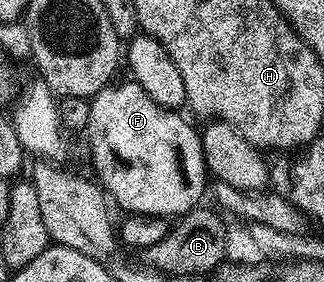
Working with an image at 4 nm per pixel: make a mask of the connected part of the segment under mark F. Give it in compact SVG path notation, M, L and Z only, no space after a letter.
M113 82L97 96L91 97L86 135L92 147L92 156L96 159L95 179L110 197L111 203L125 208L125 213L179 218L203 201L200 199L204 196L204 187L210 184L200 132L192 129L191 122L183 120L179 111L158 106L158 102L154 102L142 86L127 83Z

